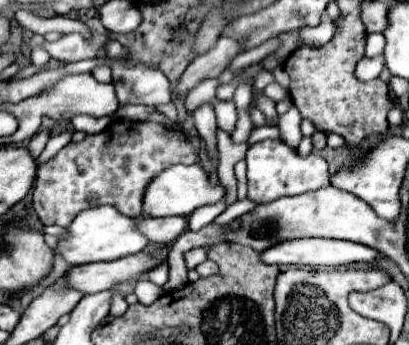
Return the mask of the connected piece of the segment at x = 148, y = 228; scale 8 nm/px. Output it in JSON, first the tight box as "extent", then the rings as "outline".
{"extent":[137,217,181,243],"outline":[[[159,217],[159,219],[141,219],[137,223],[137,229],[149,239],[157,243],[171,243],[177,239],[181,231],[181,217]]]}

